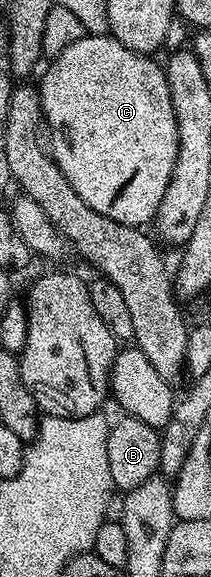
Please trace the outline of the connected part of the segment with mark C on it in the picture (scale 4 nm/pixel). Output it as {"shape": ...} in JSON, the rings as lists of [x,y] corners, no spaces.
{"shape":[[[87,35],[76,39],[76,43],[72,43],[69,47],[64,47],[64,51],[60,51],[60,55],[56,55],[47,64],[50,66],[47,67],[46,74],[38,85],[44,125],[48,130],[48,152],[60,167],[64,179],[68,179],[72,191],[76,191],[76,195],[80,195],[80,199],[84,199],[84,203],[88,203],[92,211],[100,211],[100,215],[108,219],[116,219],[116,223],[139,227],[149,226],[153,222],[156,211],[160,207],[160,199],[164,199],[164,191],[168,191],[168,183],[172,179],[178,154],[178,128],[176,115],[172,111],[172,95],[168,91],[166,70],[159,62],[157,65],[154,60],[153,56],[126,49],[124,43],[109,35]]]}

